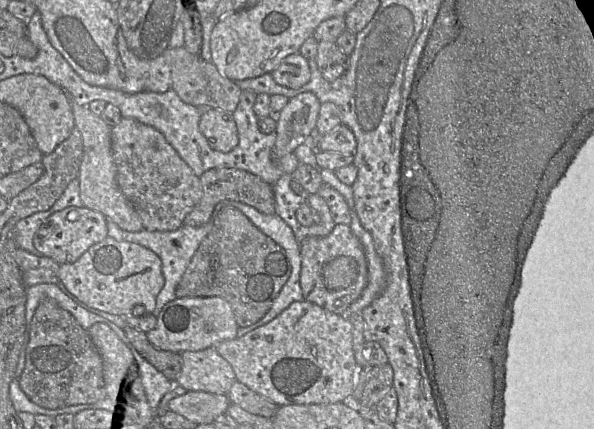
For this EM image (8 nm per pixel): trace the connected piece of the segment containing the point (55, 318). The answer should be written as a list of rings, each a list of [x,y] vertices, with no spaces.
[[[44,299],[35,311],[19,385],[33,403],[47,409],[94,404],[104,399],[100,353],[88,331],[54,299]]]

